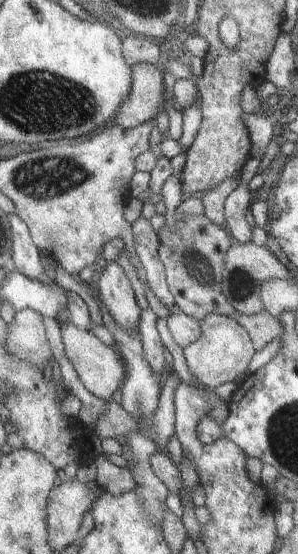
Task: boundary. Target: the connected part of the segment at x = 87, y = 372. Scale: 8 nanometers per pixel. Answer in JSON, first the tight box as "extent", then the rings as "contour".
{"extent":[61,322,125,401],"contour":[[[70,322],[61,326],[61,339],[67,359],[76,369],[80,382],[88,389],[88,392],[103,401],[112,400],[112,394],[120,388],[125,377],[125,368],[117,350],[106,346],[90,331],[84,332]]]}

